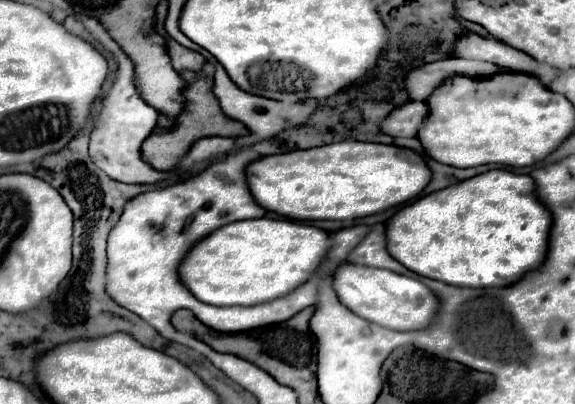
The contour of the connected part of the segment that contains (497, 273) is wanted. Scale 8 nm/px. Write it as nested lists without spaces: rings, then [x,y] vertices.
[[[488,170],[450,188],[418,198],[410,206],[398,210],[386,222],[388,252],[418,276],[440,280],[466,288],[504,288],[520,282],[528,272],[538,270],[546,262],[548,232],[552,230],[552,214],[540,204],[536,184],[530,176],[508,170]]]

